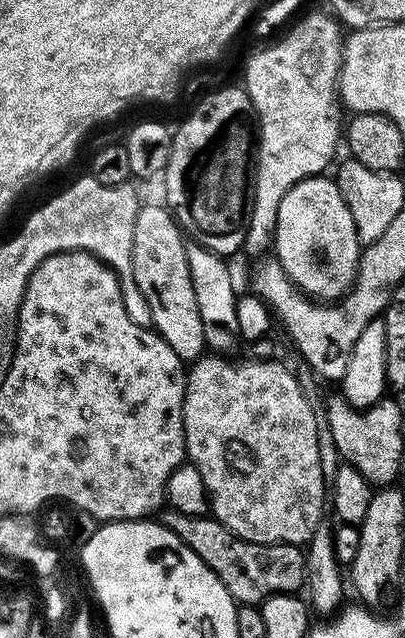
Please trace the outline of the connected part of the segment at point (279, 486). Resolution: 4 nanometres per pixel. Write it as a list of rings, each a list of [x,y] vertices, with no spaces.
[[[214,352],[208,353],[202,358],[195,359],[190,363],[187,370],[187,387],[185,388],[185,400],[183,401],[183,427],[185,428],[185,444],[187,445],[187,458],[190,465],[197,468],[197,472],[201,476],[201,480],[205,484],[209,495],[209,510],[213,517],[221,523],[225,528],[229,528],[229,532],[233,532],[236,538],[244,538],[246,542],[256,542],[257,544],[289,544],[290,546],[302,547],[310,542],[311,538],[324,525],[323,509],[329,506],[329,486],[323,477],[323,469],[321,468],[321,452],[319,451],[319,433],[317,432],[317,420],[315,419],[315,409],[309,404],[309,400],[305,400],[305,392],[301,392],[301,384],[299,383],[296,371],[293,369],[286,370],[279,362],[262,362],[259,358],[243,358],[240,362],[234,362],[234,357],[220,356]]]

